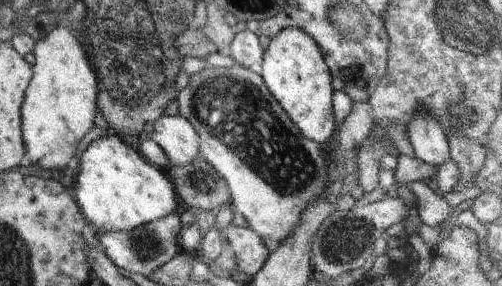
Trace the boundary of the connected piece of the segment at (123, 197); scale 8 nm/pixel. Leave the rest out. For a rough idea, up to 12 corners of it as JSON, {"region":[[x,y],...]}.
{"region":[[116,135],[92,141],[71,191],[100,232],[176,211],[166,174]]}

